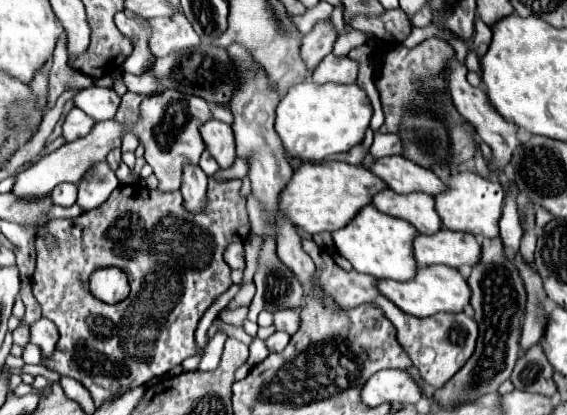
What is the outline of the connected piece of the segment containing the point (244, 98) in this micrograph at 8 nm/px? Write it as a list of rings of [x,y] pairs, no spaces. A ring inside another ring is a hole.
[[[232,44],[228,46],[228,54],[234,60],[242,78],[230,102],[230,110],[234,114],[232,128],[236,136],[236,152],[238,156],[250,160],[248,176],[252,180],[252,196],[258,198],[266,214],[276,216],[278,204],[280,204],[280,192],[286,188],[286,182],[292,178],[292,172],[294,172],[286,160],[284,146],[274,130],[274,110],[278,106],[278,94],[270,88],[270,84],[266,82],[266,76],[262,74],[262,68],[254,62],[252,54],[244,46]]]

